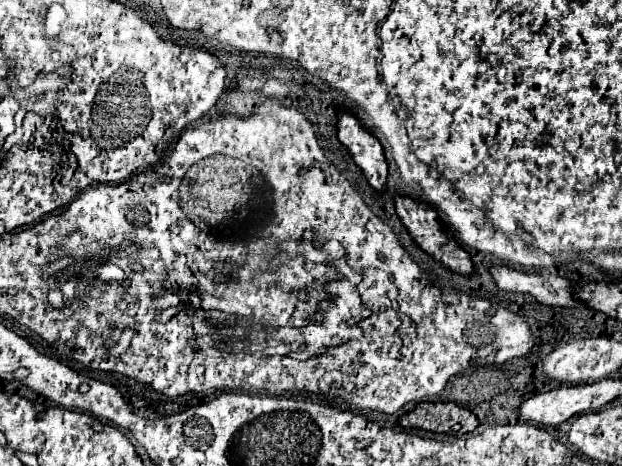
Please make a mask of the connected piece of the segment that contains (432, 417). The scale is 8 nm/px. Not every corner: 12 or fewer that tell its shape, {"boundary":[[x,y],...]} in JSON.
{"boundary":[[420,402],[400,418],[402,428],[464,432],[478,418],[454,402]]}

